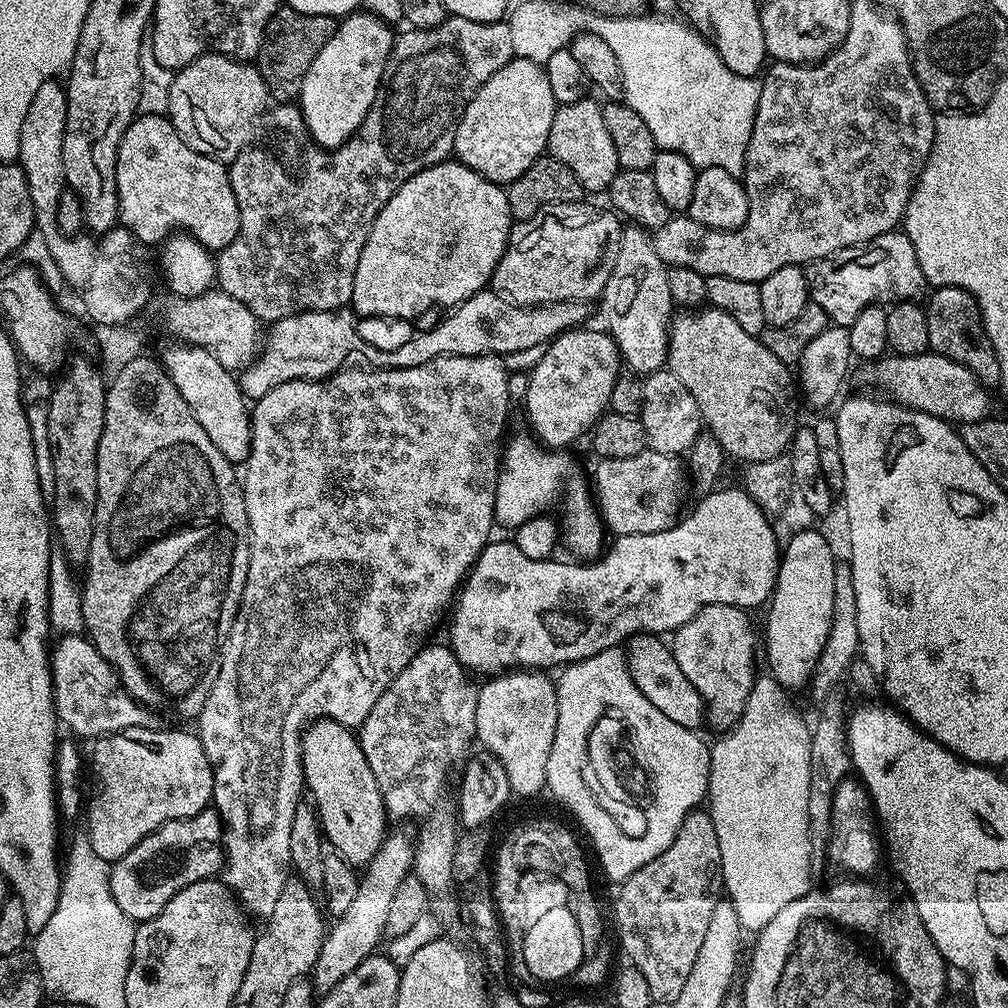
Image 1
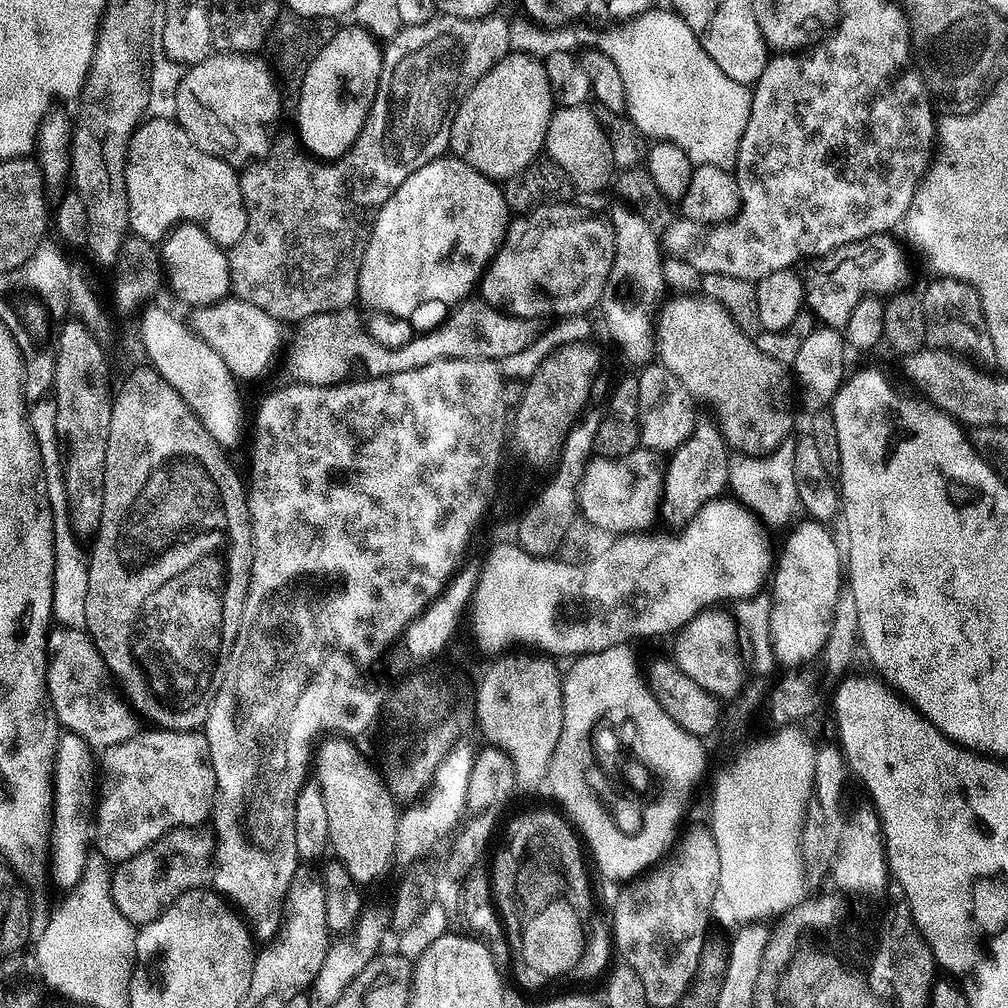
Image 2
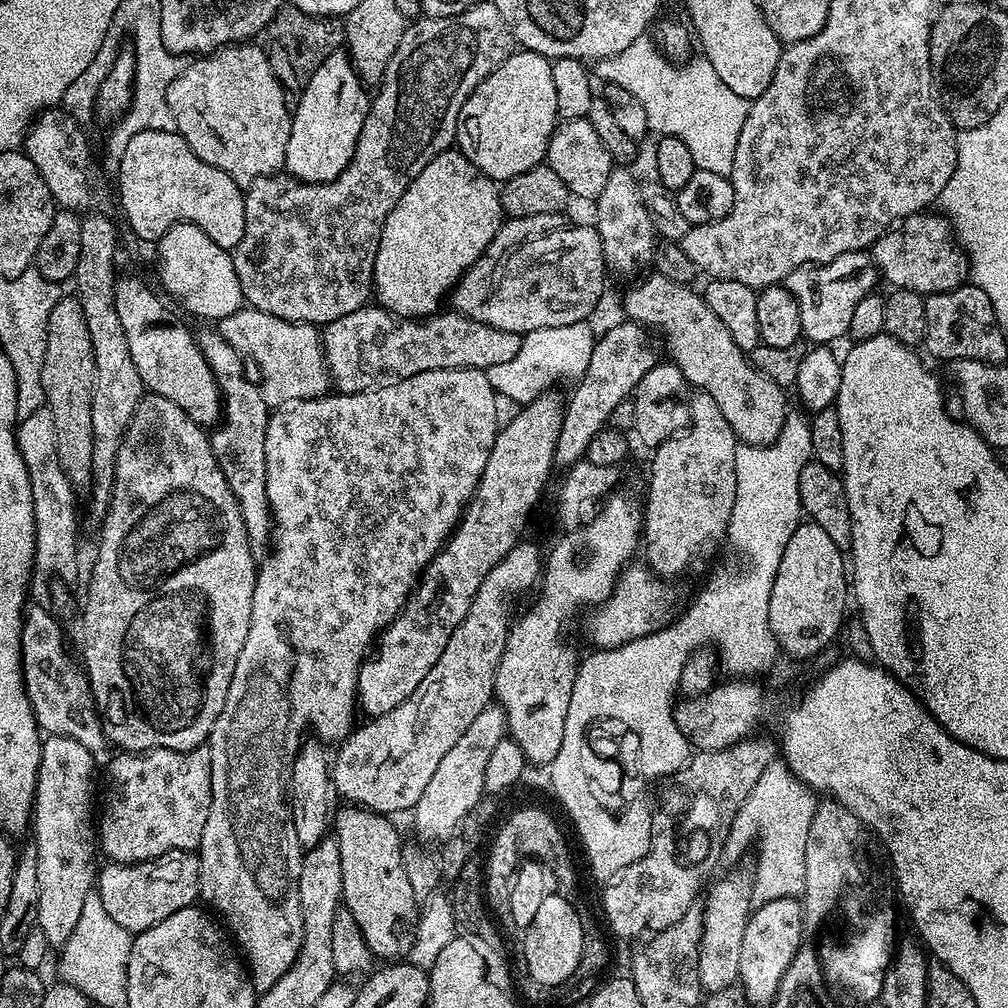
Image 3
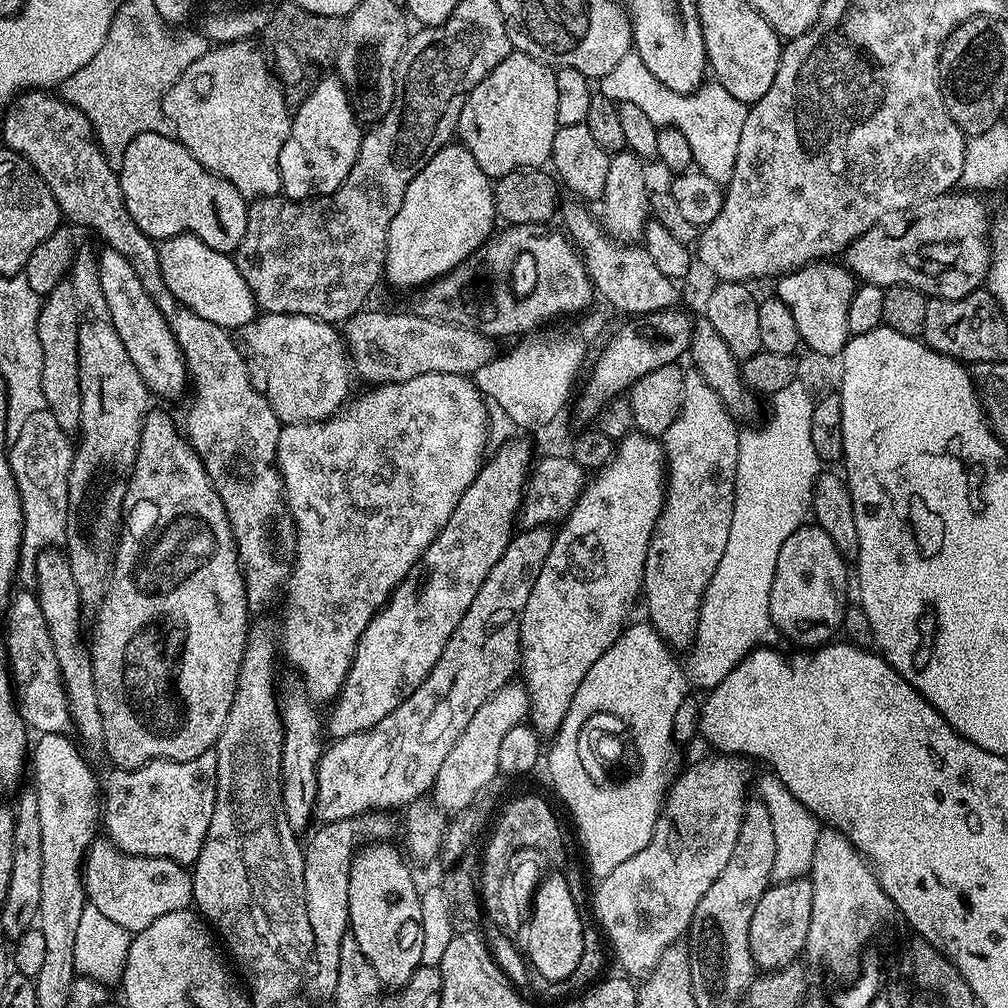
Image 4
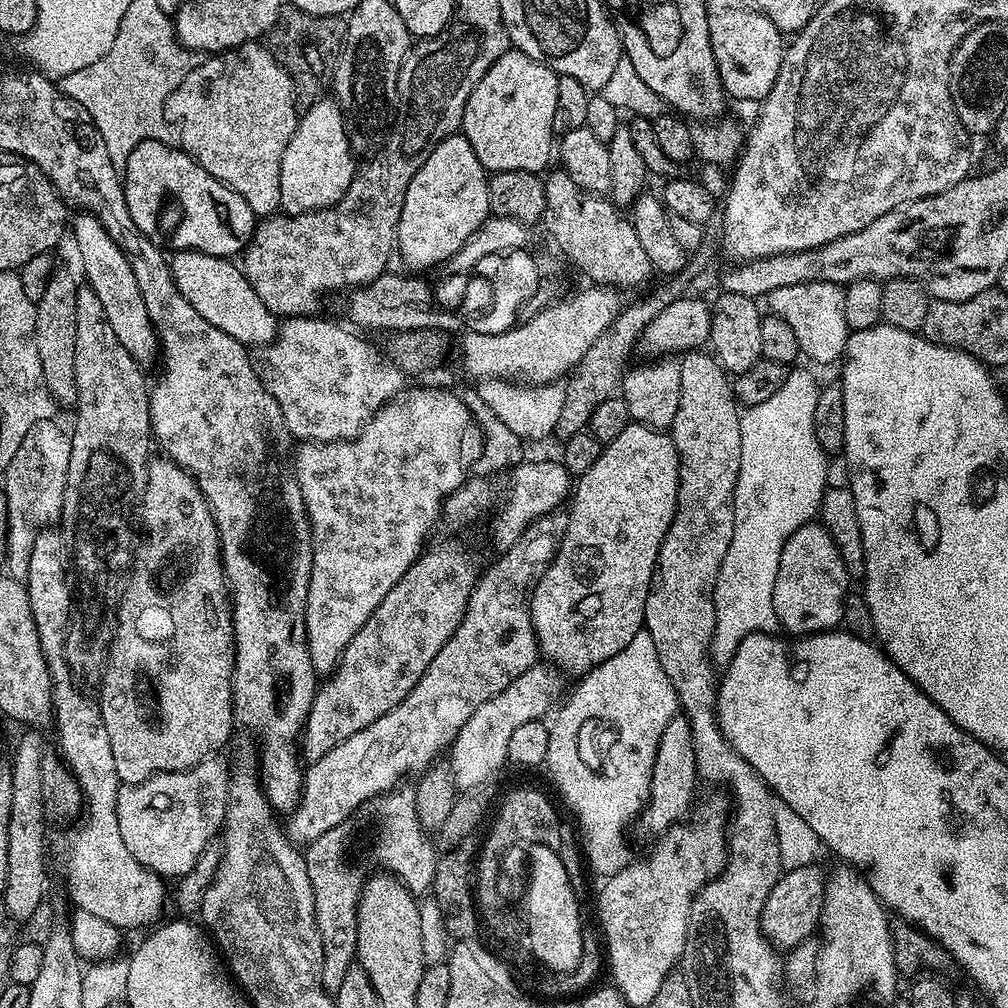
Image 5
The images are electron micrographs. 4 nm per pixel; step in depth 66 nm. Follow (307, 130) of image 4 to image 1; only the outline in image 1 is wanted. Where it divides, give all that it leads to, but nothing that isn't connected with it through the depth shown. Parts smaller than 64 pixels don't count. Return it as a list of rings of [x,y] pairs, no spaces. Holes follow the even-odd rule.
[[[357,10],[337,23],[330,42],[318,50],[318,58],[310,62],[300,87],[298,107],[309,136],[321,148],[342,146],[362,126],[370,106],[374,106],[393,43],[394,32],[389,25],[367,10]]]

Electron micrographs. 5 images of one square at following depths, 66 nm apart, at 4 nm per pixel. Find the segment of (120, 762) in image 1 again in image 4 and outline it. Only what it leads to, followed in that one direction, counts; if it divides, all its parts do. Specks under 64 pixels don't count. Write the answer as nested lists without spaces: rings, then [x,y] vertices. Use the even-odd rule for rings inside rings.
[[[215,751],[193,760],[151,760],[141,768],[116,768],[102,784],[102,828],[126,854],[161,856],[192,866],[204,845],[215,801]]]

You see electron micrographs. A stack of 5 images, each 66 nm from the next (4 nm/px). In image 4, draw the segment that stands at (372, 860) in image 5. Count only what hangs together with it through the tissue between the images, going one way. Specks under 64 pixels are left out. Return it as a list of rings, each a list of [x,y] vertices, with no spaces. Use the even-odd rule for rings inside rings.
[[[373,810],[365,812],[362,816],[353,816],[350,820],[336,820],[333,824],[321,823],[320,829],[307,837],[308,844],[306,840],[303,845],[306,902],[310,930],[314,930],[314,967],[310,972],[310,980],[312,976],[312,992],[320,1000],[331,1001],[336,995],[338,953],[342,950],[342,938],[350,932],[348,927],[350,866],[358,850],[357,844],[354,844],[354,836],[356,832],[373,832],[376,835],[373,837],[376,838],[392,838],[395,832],[397,835],[398,824],[388,816],[391,815],[387,811]]]

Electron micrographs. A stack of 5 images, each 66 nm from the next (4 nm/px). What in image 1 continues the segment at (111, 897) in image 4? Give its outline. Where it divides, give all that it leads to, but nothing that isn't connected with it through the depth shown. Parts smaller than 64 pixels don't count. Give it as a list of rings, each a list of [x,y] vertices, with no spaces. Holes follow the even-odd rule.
[[[205,810],[185,820],[171,820],[158,831],[147,836],[130,850],[122,859],[111,865],[110,890],[114,894],[114,902],[122,906],[122,910],[134,922],[143,922],[154,918],[178,894],[178,890],[186,890],[199,880],[215,877],[224,867],[224,825],[220,822],[220,814],[215,810]]]

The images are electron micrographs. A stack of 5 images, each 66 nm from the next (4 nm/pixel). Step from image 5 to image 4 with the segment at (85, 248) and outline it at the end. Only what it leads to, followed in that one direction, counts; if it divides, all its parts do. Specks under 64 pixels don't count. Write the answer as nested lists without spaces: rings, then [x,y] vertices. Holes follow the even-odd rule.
[[[105,247],[98,256],[98,278],[102,278],[102,290],[106,293],[106,303],[110,305],[110,318],[114,318],[114,327],[130,353],[134,366],[138,366],[138,374],[142,374],[142,382],[149,393],[165,396],[168,400],[176,400],[189,387],[190,377],[184,361],[184,352],[178,346],[166,318],[154,306],[150,294],[138,282],[138,274],[134,274],[134,266],[118,250]]]

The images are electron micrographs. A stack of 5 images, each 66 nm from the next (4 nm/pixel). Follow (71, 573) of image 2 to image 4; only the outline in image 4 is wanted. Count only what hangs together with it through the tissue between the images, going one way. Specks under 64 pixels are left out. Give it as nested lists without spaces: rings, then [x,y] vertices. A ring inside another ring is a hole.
[[[47,410],[30,414],[30,419],[23,424],[18,438],[10,441],[7,449],[10,466],[22,506],[24,533],[20,543],[20,566],[18,580],[25,589],[36,586],[36,559],[44,548],[60,546],[66,534],[66,514],[68,513],[68,475],[72,469],[74,444],[69,433],[58,426],[54,414]]]

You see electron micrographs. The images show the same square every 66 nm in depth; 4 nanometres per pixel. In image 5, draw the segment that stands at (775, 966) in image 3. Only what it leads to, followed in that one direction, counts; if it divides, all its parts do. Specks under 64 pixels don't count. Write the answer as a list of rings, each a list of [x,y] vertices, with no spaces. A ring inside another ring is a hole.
[[[813,862],[806,866],[798,866],[781,871],[778,882],[774,882],[774,890],[766,898],[766,906],[760,911],[760,929],[764,931],[764,937],[777,949],[791,950],[797,948],[800,943],[809,939],[817,931],[820,914],[823,910],[824,891],[827,888],[826,872],[819,868],[819,863]]]

